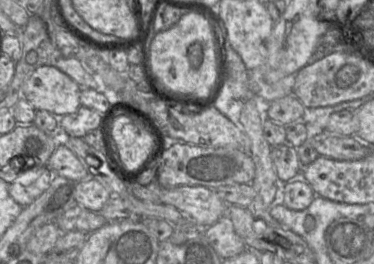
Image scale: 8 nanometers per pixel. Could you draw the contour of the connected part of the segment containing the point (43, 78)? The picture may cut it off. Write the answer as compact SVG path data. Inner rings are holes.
M42 65L23 84L23 97L36 111L45 110L56 117L75 112L80 106L81 87L58 68Z

